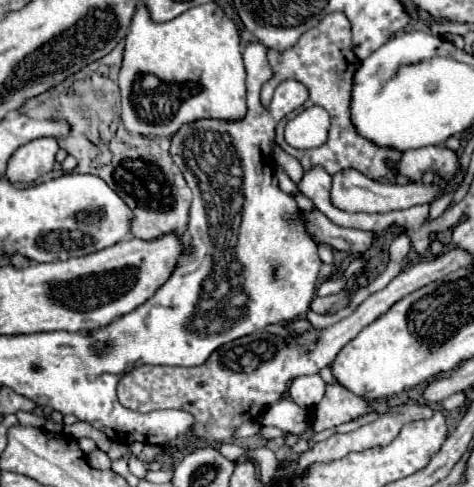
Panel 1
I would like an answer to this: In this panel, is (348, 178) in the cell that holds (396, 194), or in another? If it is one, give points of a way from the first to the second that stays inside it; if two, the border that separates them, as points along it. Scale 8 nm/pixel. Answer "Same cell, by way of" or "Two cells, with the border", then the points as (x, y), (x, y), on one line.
Same cell, by way of (371, 187)

